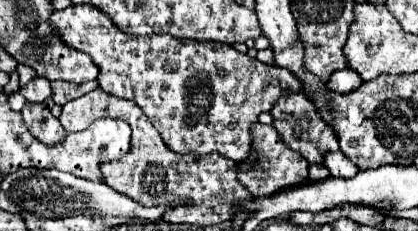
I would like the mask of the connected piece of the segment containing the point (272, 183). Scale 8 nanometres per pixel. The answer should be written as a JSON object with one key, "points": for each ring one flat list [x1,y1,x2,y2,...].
{"points":[[253,123,251,125,251,151,247,155,247,159,243,159,239,163,239,175,237,181,253,195,253,197,267,197,279,189,291,187,291,185,301,185,307,181,307,173,309,173,309,163,299,157,299,153,291,151,287,145,281,143,279,135,275,133,275,127,271,125,261,125,261,123]]}

